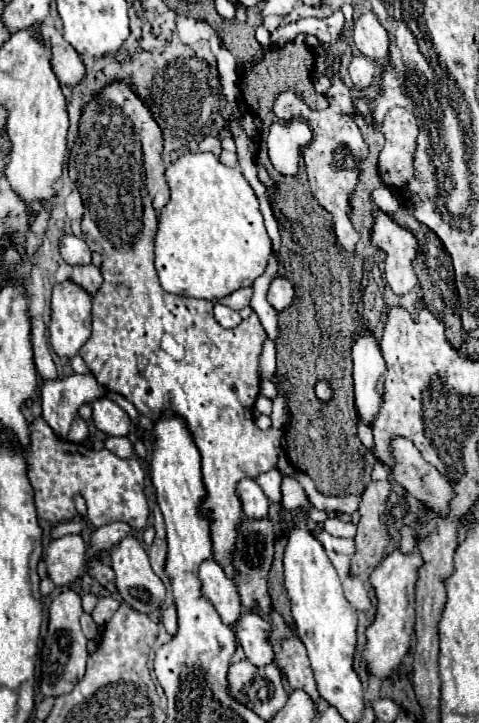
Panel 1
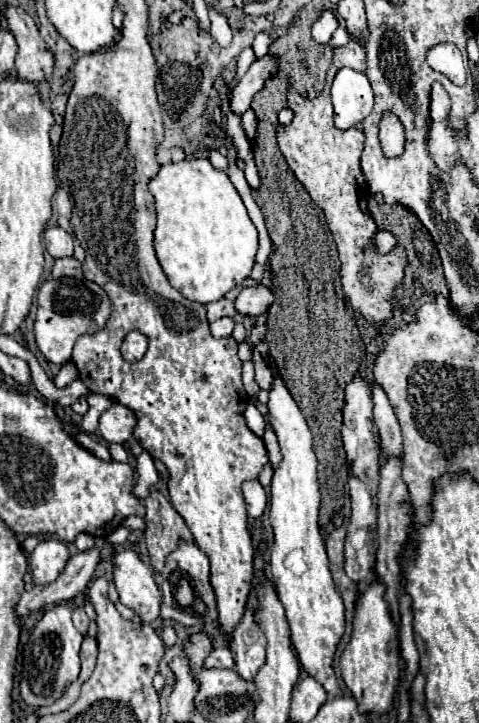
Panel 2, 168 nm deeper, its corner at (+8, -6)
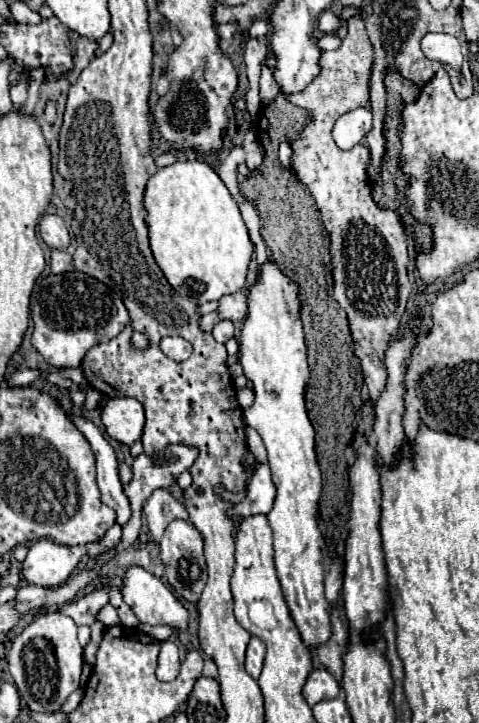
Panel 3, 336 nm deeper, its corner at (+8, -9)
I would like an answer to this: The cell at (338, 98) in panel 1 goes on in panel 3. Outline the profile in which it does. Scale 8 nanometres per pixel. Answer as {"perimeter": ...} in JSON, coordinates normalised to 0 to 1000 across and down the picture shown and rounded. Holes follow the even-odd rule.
{"perimeter":[[[727,26],[727,48],[710,68],[668,76],[668,104],[635,120],[635,126],[597,131],[605,142],[643,154],[643,170],[610,195],[610,234],[622,248],[647,261],[672,308],[689,325],[697,414],[722,430],[739,466],[739,485],[756,499],[760,530],[777,557],[802,541],[810,516],[802,513],[802,485],[818,463],[835,452],[848,430],[848,416],[860,394],[848,380],[852,369],[852,328],[823,292],[802,292],[777,278],[777,253],[768,248],[772,212],[760,201],[731,209],[701,203],[693,173],[701,165],[768,140],[768,109],[777,95],[777,62],[768,57],[760,29]]]}

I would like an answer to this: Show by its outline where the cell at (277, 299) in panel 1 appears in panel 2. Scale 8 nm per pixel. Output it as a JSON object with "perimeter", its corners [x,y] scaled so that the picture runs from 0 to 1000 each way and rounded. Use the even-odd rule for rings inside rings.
{"perimeter":[[[534,396],[534,398],[505,398],[501,407],[489,415],[489,426],[505,437],[539,437],[559,429],[568,420],[572,407],[555,396]]]}

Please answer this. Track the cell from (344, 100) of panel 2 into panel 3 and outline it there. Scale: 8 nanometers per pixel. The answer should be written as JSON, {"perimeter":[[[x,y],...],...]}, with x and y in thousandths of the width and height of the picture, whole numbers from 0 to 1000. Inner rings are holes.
{"perimeter":[[[772,142],[752,145],[727,156],[718,156],[693,181],[693,189],[710,206],[731,206],[760,192],[760,187],[777,176],[777,148]]]}

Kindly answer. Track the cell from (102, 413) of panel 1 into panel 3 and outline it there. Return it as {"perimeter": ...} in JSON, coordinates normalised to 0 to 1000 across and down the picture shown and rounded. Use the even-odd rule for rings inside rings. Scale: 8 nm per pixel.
{"perimeter":[[[238,549],[213,566],[213,585],[230,607],[276,615],[296,604],[301,566],[284,552]]]}

